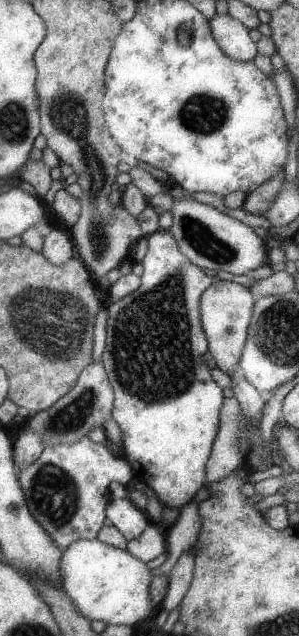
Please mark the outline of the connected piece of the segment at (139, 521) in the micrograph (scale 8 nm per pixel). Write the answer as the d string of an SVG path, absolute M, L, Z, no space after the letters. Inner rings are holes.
M112 499L106 513L108 523L118 527L128 540L136 538L148 528L148 518L132 500Z

